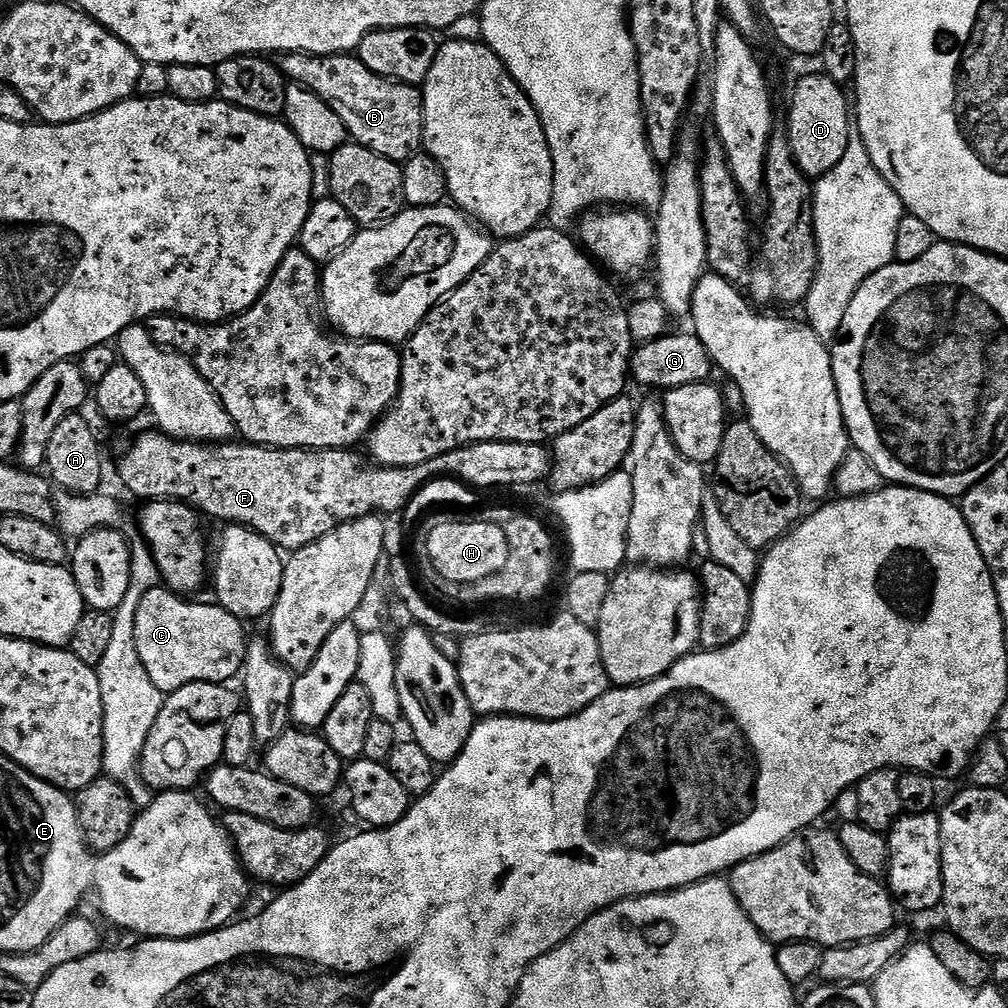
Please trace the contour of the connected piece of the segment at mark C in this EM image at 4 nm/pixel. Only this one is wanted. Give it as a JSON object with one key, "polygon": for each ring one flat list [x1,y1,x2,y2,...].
{"polygon":[[159,586,145,594,138,605,134,618,134,642,138,646,138,658,150,674,150,682,158,686,162,693,177,692,182,686,194,682,223,684,241,675,247,654,249,637,244,636,245,625,234,614,215,602,209,604,191,604,191,599,177,594,167,587]]}

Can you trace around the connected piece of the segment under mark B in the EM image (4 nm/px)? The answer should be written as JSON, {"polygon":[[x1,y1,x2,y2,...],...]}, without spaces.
{"polygon":[[289,52,279,57,278,63,280,71,291,83,318,94,318,98,322,98,322,102,326,102,338,118,342,118,349,137,355,143,374,150,374,154,382,154,382,158,397,162,409,160,415,152,421,151,424,142,424,94,417,85,403,84,382,74,374,74,374,70,367,68,356,54,311,56,309,52]]}

